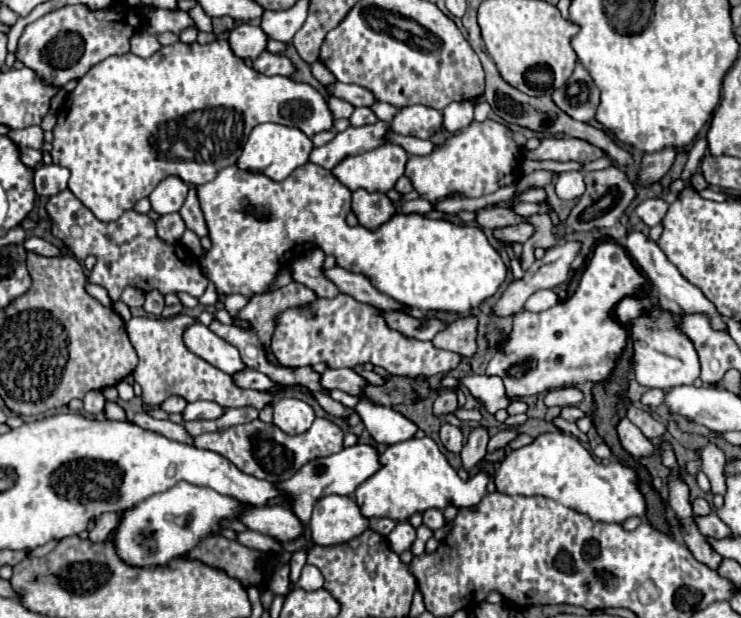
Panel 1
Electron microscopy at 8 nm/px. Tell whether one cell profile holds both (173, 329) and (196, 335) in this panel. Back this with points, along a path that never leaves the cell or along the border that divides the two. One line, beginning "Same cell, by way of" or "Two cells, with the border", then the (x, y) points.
Two cells, with the border (198, 321), (190, 328), (187, 328), (187, 331), (184, 333), (185, 344), (191, 352), (194, 352), (197, 356), (200, 356), (218, 369)

